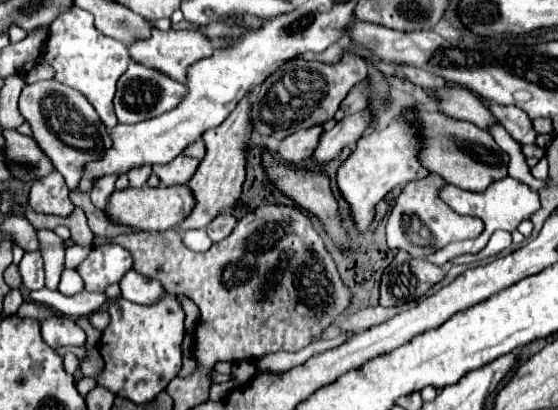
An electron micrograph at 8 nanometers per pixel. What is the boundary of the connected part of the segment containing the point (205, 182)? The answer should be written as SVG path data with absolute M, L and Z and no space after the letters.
M245 98L231 112L231 118L227 118L227 122L223 122L223 126L217 126L215 130L207 130L207 134L203 134L207 154L187 184L189 190L193 192L195 206L189 212L189 216L179 226L175 226L177 232L205 228L215 216L219 216L223 210L231 208L239 200L241 186L245 180L245 148L247 148L249 136L253 132L251 122L249 122L249 112L251 112L249 98Z

